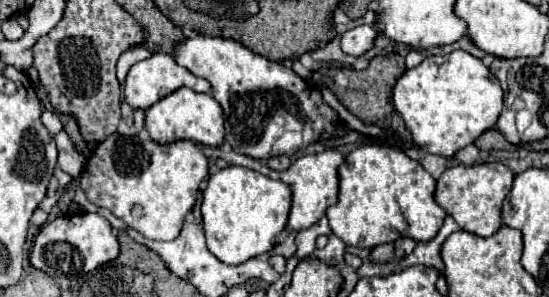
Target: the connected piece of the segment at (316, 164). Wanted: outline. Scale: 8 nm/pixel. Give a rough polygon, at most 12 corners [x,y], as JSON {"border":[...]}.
{"border":[[341,151],[299,157],[269,176],[287,183],[287,227],[301,231],[337,203]]}

